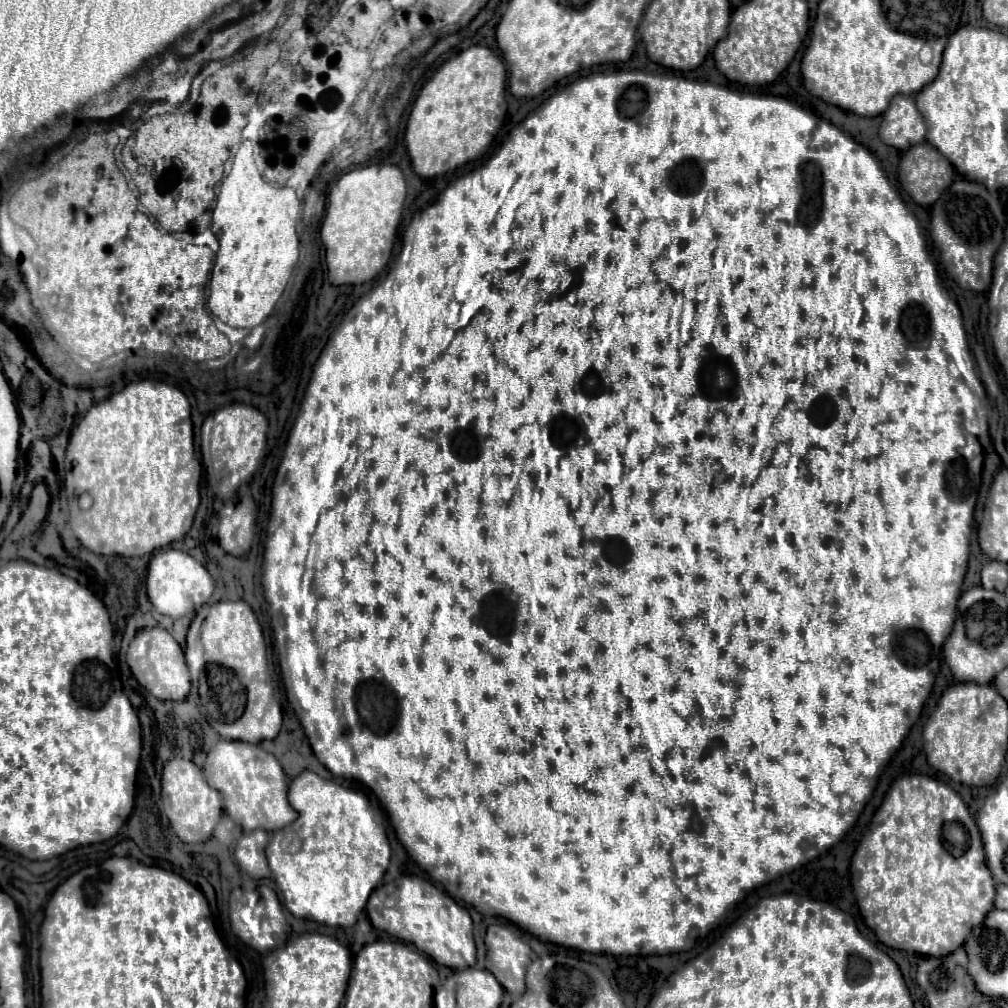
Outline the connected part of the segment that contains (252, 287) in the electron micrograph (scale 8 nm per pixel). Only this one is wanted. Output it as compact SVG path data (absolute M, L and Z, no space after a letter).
M246 141L222 181L212 215L212 233L220 249L210 277L208 309L222 323L252 329L272 313L298 261L298 213L300 203L294 189L266 183L254 165L252 147Z

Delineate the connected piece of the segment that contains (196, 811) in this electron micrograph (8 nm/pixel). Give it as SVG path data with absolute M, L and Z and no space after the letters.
M174 757L164 765L162 773L162 805L164 813L170 819L172 831L178 835L182 843L204 843L212 837L214 827L222 817L222 797L216 789L212 789L202 775L202 769L192 761Z

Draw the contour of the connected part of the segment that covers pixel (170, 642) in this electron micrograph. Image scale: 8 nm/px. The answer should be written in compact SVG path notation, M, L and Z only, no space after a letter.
M152 627L152 629L142 629L140 633L136 633L126 653L126 663L136 673L138 683L142 687L148 687L146 691L152 693L156 699L162 699L162 701L164 699L170 699L170 701L186 699L190 691L190 671L186 667L182 647L174 641L174 637L166 629Z

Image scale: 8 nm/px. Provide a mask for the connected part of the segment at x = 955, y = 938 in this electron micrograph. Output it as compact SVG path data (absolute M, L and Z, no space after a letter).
M904 775L890 787L850 865L860 913L884 945L928 957L946 957L962 947L968 933L980 925L994 907L994 884L996 888L1004 883L992 881L980 837L972 837L972 849L966 851L966 845L970 845L970 833L966 833L970 825L966 825L966 821L974 821L974 817L960 795L932 777Z

